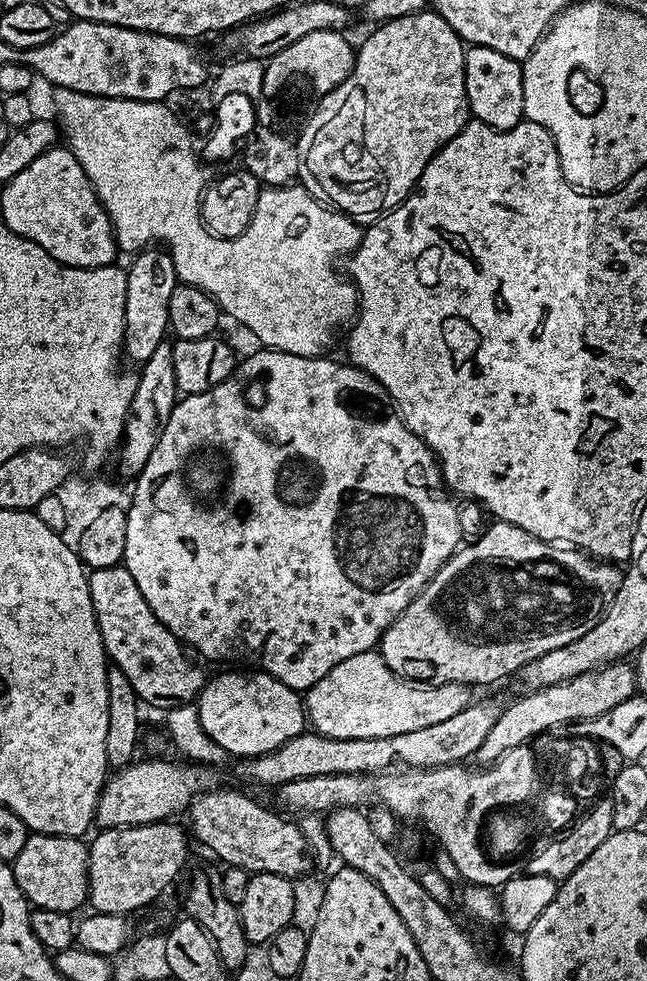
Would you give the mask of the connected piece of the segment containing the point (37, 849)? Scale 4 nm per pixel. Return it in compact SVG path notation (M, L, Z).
M29 835L22 854L11 861L12 873L29 905L69 914L88 899L88 844L75 836Z

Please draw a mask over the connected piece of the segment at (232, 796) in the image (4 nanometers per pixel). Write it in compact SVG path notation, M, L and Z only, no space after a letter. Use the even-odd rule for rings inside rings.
M213 787L210 792L197 796L186 809L186 817L192 823L191 835L205 844L214 855L230 868L241 868L249 874L265 872L289 878L304 876L314 865L314 853L299 823L291 824L276 812L263 808L244 792L232 788Z

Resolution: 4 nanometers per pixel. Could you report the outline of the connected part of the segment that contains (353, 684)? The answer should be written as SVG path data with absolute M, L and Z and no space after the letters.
M379 651L354 654L346 662L338 662L326 678L306 693L306 716L311 727L322 736L338 738L390 738L422 726L435 726L445 718L458 714L473 703L467 684L430 684L405 680L386 666Z

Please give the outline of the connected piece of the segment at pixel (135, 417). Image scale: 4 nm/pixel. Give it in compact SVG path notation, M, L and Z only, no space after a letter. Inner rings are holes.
M165 340L158 344L157 349L150 354L150 358L143 361L141 372L138 372L135 392L131 398L127 420L124 423L124 435L120 444L122 457L118 464L121 470L130 476L139 475L149 460L150 454L162 436L162 430L169 422L173 406L178 399L178 389L174 378L173 343Z

